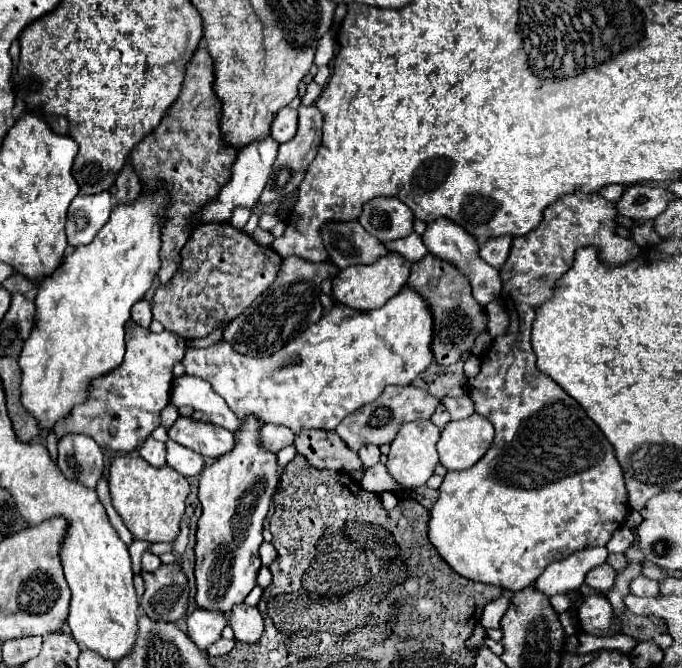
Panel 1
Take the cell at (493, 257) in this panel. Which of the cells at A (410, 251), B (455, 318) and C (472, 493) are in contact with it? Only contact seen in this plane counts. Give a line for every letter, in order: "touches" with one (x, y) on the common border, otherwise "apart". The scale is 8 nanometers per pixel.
A: apart
B: apart
C: touches (508, 254)

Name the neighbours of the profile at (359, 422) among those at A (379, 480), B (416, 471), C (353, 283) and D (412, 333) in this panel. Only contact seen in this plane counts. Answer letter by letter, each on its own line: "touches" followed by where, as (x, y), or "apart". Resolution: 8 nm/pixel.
A: apart
B: touches (408, 423)
C: apart
D: touches (371, 401)

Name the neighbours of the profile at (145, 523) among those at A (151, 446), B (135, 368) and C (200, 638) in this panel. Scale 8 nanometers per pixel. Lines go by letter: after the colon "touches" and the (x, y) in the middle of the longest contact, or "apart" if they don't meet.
A: touches (149, 463)
B: touches (124, 453)
C: apart

